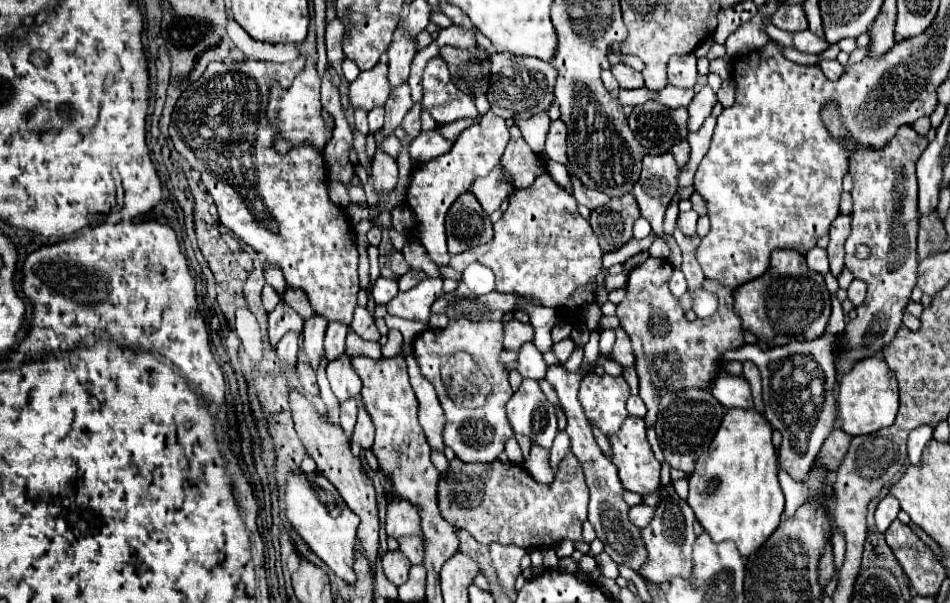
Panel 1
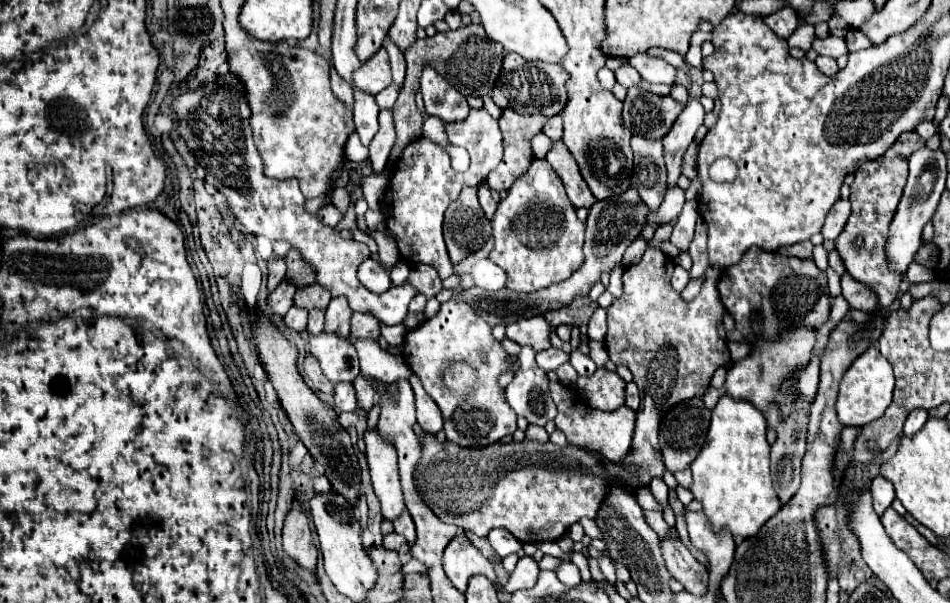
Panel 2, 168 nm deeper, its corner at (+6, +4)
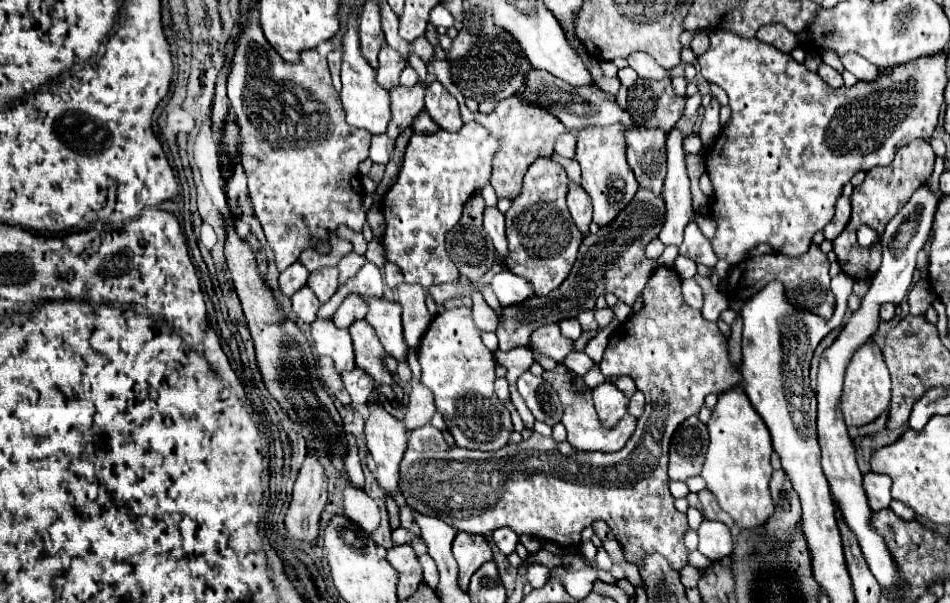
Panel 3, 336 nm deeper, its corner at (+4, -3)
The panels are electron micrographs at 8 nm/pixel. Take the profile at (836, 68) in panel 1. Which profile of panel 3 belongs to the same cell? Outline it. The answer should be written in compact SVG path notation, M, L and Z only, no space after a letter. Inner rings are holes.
M821 64L819 70L817 70L817 74L819 74L829 86L833 86L833 88L841 88L841 86L843 86L841 74L839 74L835 68L831 68L829 64Z

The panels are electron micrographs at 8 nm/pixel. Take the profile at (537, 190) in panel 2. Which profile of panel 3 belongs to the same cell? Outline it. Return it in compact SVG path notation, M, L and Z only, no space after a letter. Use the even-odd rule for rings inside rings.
M539 158L529 166L523 178L523 190L505 214L509 242L505 268L529 280L537 296L547 296L569 276L583 240L583 234L575 228L575 222L571 220L571 214L567 210L565 194L565 170L549 158Z

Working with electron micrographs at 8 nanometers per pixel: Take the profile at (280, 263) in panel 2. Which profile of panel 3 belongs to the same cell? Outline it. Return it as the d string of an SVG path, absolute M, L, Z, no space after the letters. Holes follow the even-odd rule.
M249 6L243 16L247 20L235 42L235 54L227 78L227 96L231 110L241 126L241 164L249 180L249 196L255 208L255 216L261 222L267 242L275 254L275 266L279 272L283 272L283 268L289 268L299 258L299 254L309 248L309 236L327 240L327 234L335 232L339 224L347 224L357 232L363 228L363 188L359 182L357 166L369 156L371 134L351 128L345 122L343 104L339 92L335 92L331 84L325 56L317 54L315 50L305 50L301 52L301 62L285 62L265 40L259 28L257 8Z

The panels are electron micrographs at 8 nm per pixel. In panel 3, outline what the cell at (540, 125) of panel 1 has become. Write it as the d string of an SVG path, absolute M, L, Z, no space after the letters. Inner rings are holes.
M555 152L549 156L551 160L555 160L555 162L559 162L563 168L565 168L565 172L567 172L567 176L571 178L571 180L575 180L575 182L579 182L579 176L581 176L581 172L579 172L579 164L575 162L575 160L567 160L567 158L559 158Z

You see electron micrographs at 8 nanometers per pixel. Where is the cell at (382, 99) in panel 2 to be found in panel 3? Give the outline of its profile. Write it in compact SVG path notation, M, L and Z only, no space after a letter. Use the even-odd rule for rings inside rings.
M405 66L405 70L401 72L401 78L399 78L399 86L403 86L403 88L413 88L415 82L417 82L415 70L413 70L411 66Z

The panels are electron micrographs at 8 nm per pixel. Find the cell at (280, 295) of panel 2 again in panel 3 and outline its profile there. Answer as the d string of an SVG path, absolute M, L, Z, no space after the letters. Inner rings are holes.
M291 264L291 268L283 270L279 276L279 294L285 298L291 298L299 288L303 288L307 284L309 272L299 264Z

